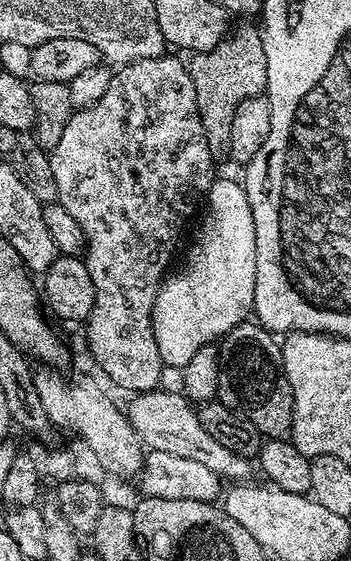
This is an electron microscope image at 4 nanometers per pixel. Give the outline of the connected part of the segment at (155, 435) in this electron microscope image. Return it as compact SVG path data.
M162 388L151 389L148 393L138 393L131 398L132 406L127 406L126 416L136 429L136 434L140 436L141 442L149 450L170 451L170 455L182 455L182 459L194 459L198 463L203 463L205 467L210 467L222 479L229 477L229 482L240 483L254 471L254 465L243 457L243 452L237 451L233 446L224 444L210 431L206 431L197 406L189 401L181 393L167 393Z

